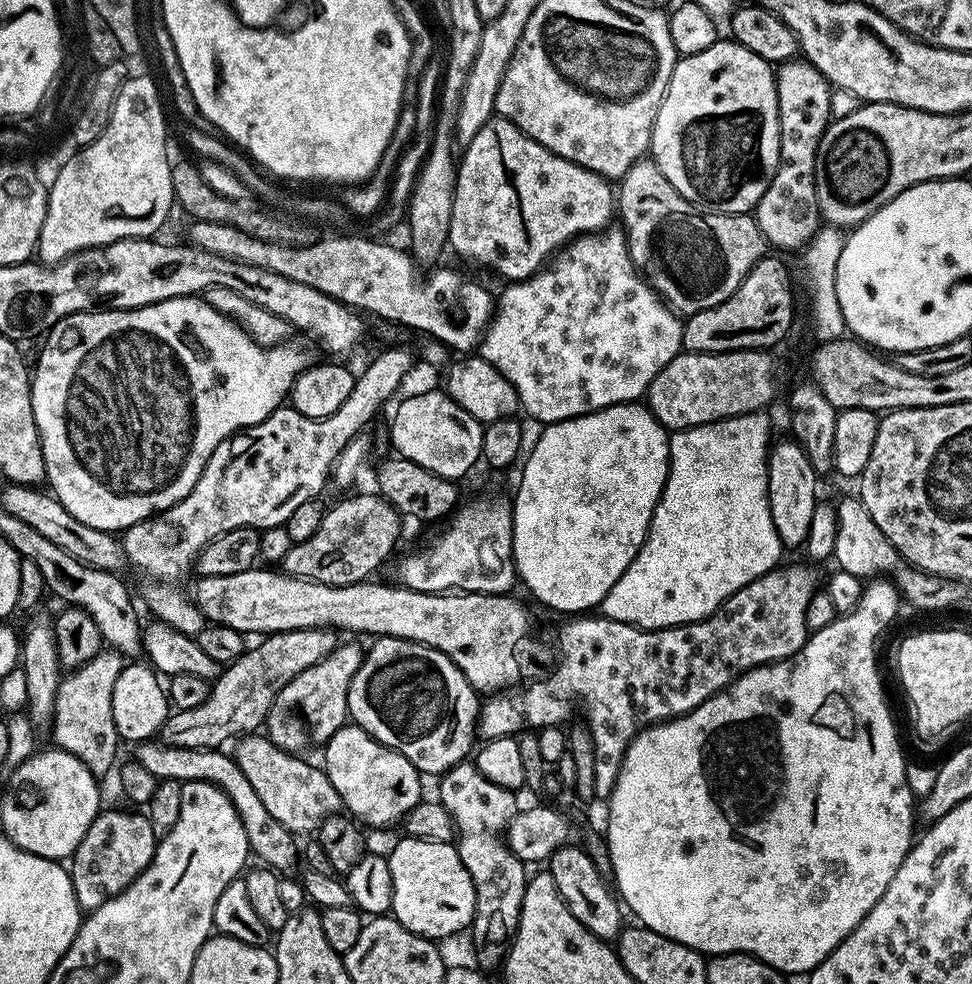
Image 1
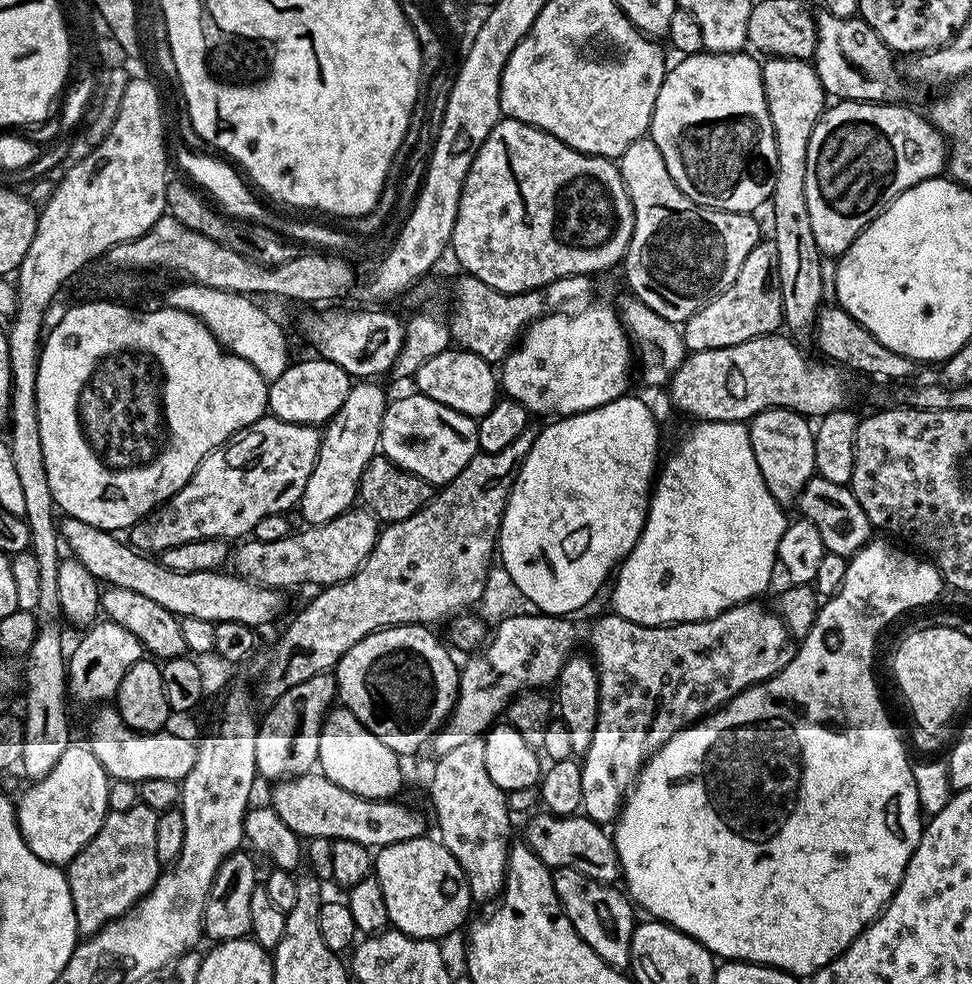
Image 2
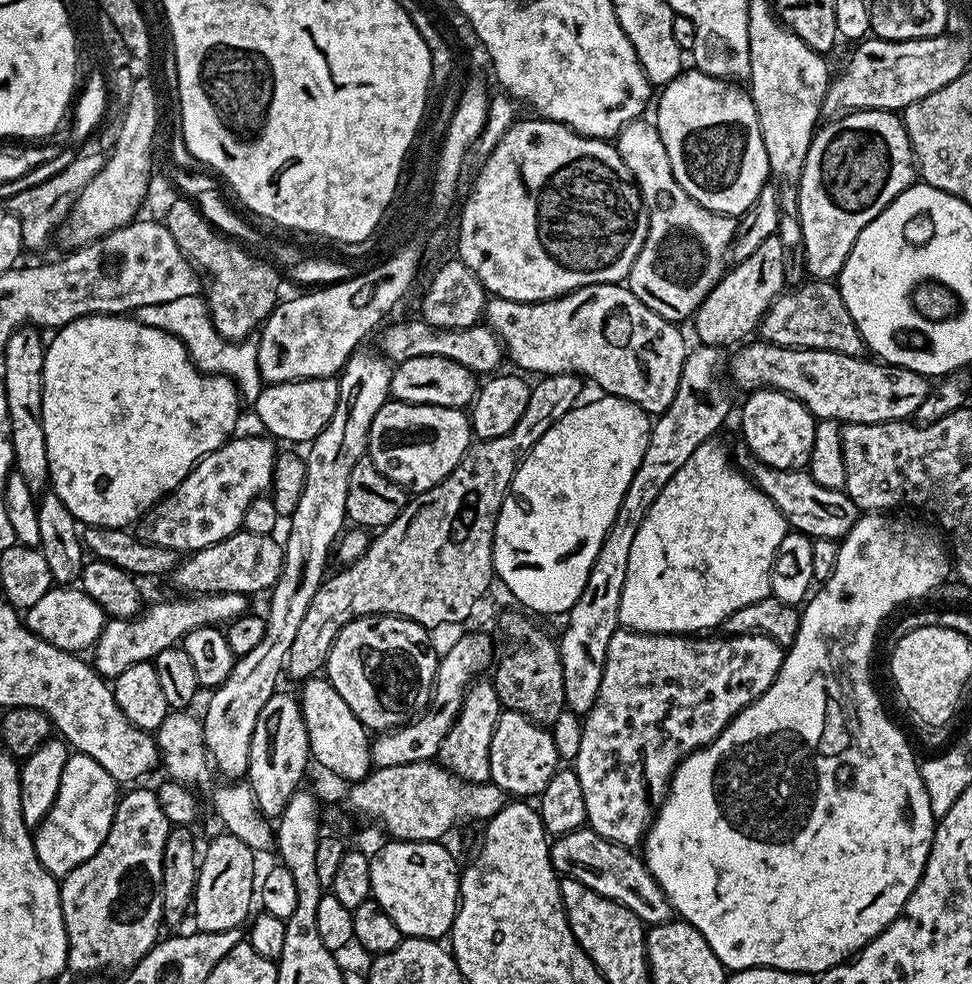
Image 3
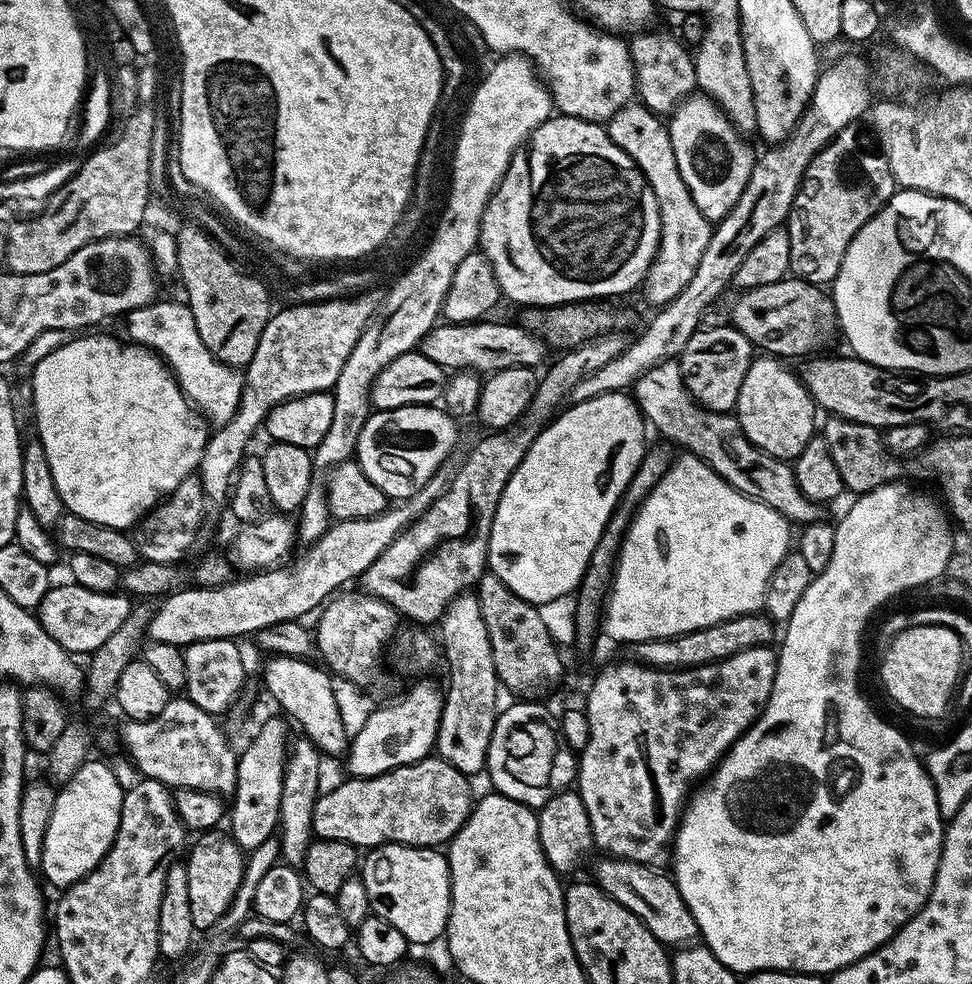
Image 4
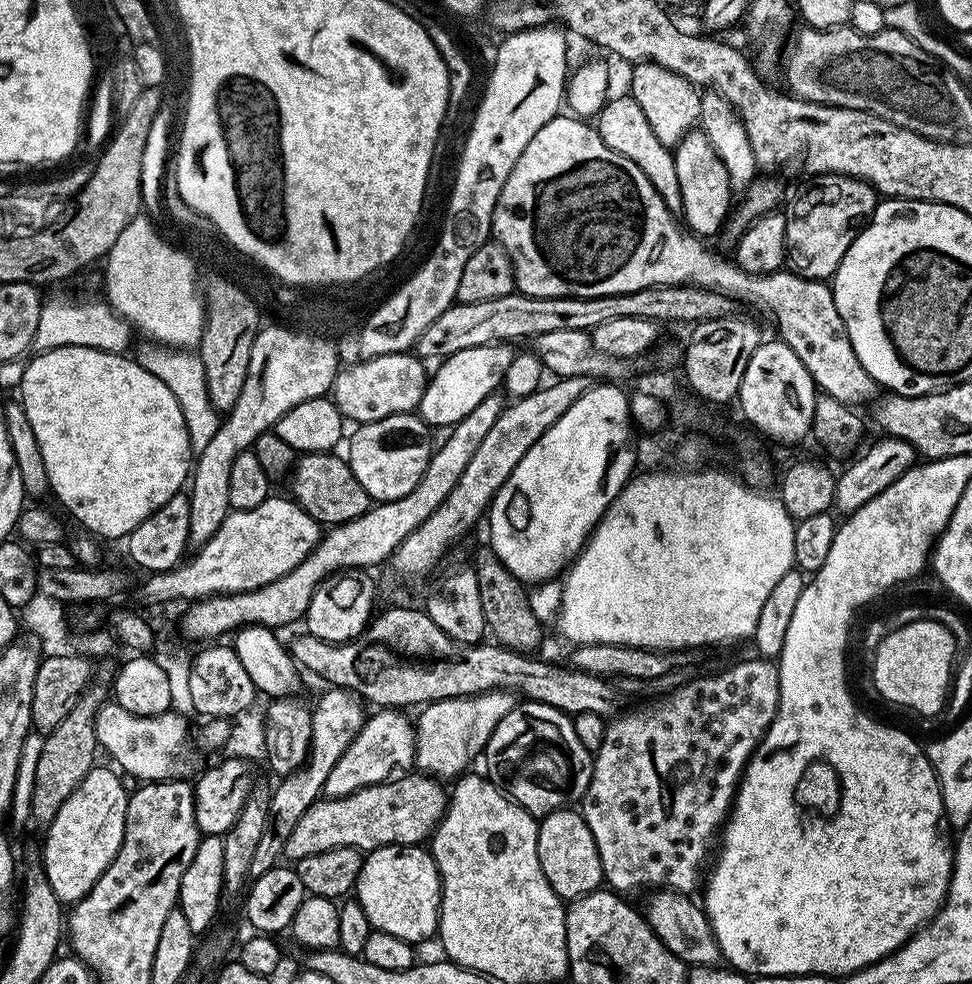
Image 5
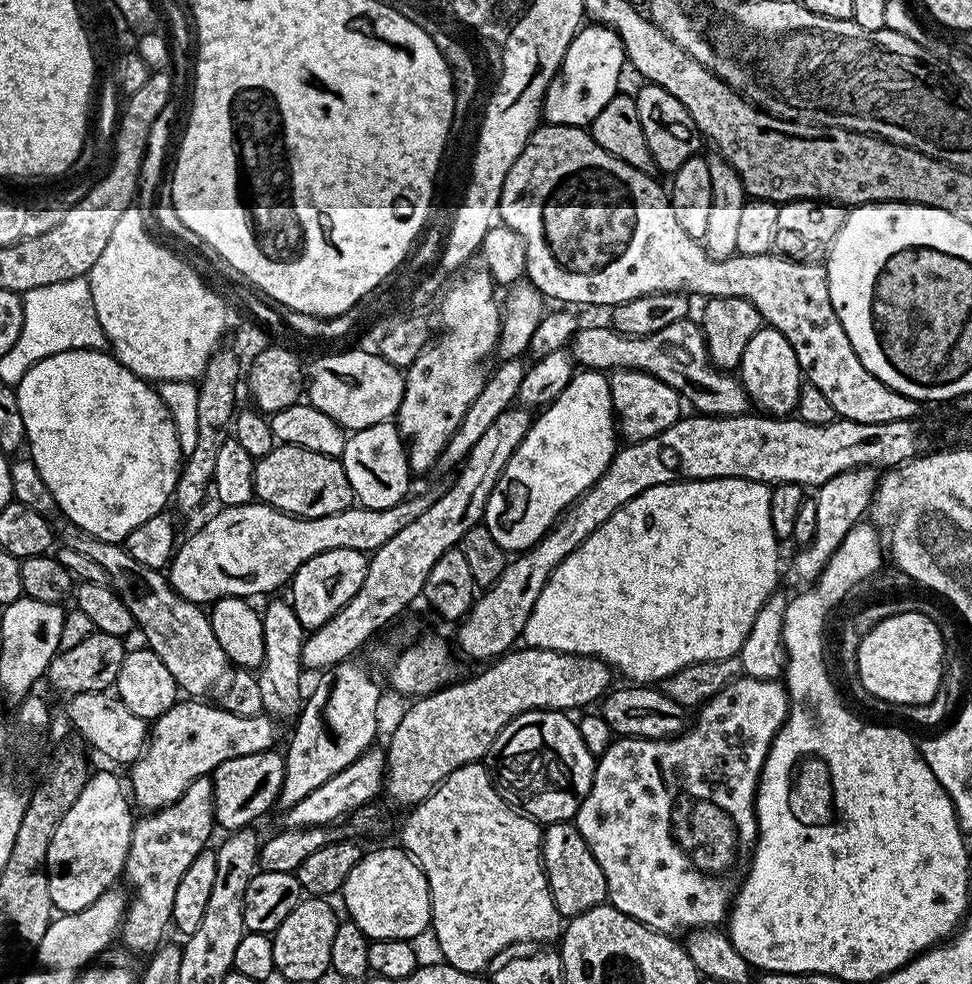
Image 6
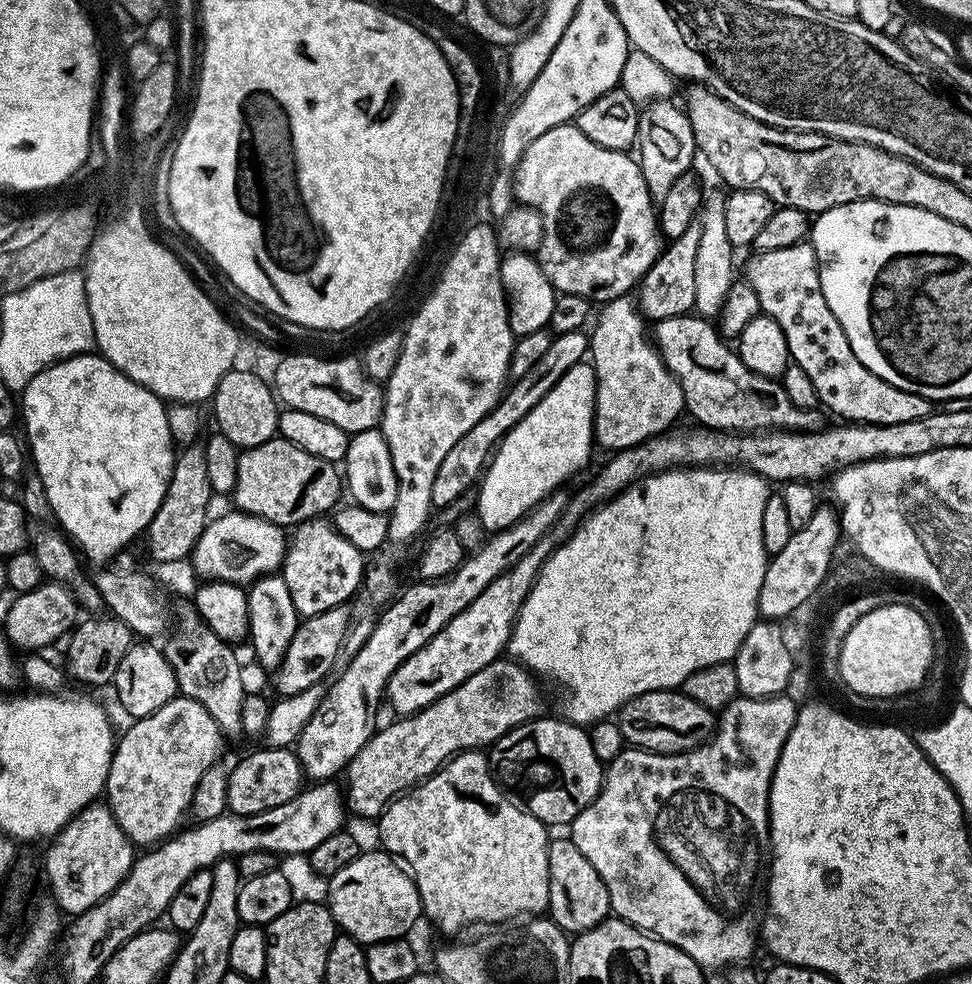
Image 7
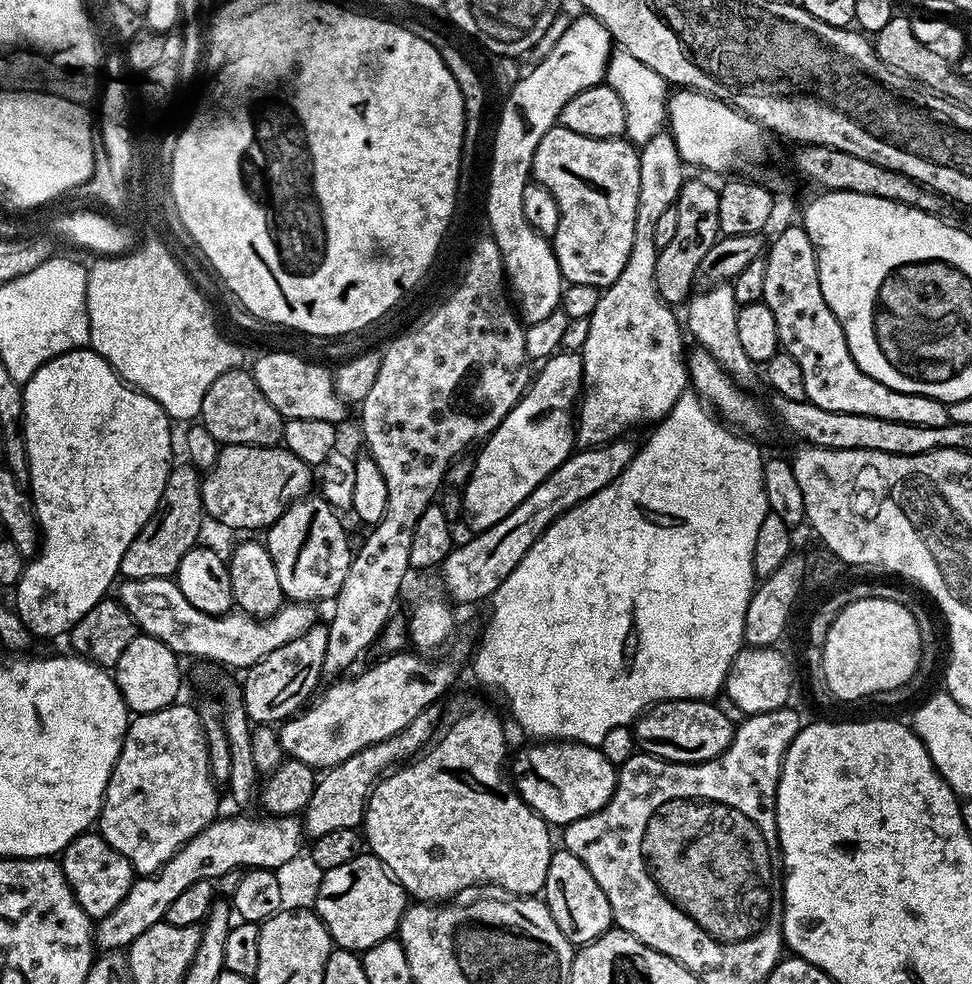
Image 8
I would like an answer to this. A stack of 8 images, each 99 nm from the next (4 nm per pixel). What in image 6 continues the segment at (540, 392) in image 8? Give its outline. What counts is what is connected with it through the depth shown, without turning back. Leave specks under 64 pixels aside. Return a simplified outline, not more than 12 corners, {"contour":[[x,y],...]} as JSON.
{"contour":[[577,371],[506,462],[482,524],[533,548],[618,451],[605,373]]}

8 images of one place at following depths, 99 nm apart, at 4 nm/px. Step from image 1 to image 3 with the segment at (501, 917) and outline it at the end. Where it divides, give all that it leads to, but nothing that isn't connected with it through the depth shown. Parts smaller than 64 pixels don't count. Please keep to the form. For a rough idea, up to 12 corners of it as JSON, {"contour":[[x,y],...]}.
{"contour":[[477,679],[435,759],[460,779],[491,781],[490,742],[502,711]]}

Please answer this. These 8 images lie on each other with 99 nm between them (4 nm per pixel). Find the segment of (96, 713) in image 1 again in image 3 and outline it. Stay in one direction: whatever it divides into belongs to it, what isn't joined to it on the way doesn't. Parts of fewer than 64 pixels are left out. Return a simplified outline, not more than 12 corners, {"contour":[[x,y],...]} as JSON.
{"contour":[[233,592],[192,594],[109,619],[94,645],[105,678],[194,630],[249,611]]}

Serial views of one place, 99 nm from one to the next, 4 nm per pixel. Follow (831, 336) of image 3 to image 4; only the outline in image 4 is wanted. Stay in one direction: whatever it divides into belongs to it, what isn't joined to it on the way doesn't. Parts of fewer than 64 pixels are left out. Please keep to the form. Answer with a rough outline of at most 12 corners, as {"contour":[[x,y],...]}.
{"contour":[[821,285],[737,291],[727,319],[753,349],[804,356],[837,335]]}

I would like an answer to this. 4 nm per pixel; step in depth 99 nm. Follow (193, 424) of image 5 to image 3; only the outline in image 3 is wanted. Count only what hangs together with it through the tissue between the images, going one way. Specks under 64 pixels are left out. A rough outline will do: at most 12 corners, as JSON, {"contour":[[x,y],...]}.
{"contour":[[203,295],[142,306],[201,372],[235,380],[245,401],[262,381],[255,343],[223,340]]}

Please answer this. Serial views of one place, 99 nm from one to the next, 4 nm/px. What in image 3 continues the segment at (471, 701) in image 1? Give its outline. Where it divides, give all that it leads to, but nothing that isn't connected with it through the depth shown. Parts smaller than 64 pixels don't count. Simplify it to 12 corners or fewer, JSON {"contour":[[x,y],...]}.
{"contour":[[342,626],[326,679],[373,733],[428,707],[429,629]]}

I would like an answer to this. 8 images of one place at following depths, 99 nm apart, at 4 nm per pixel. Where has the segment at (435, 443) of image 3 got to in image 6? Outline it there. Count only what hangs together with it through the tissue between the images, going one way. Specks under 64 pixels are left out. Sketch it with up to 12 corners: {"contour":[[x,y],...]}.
{"contour":[[395,423],[344,441],[352,495],[386,510],[409,495],[414,473]]}

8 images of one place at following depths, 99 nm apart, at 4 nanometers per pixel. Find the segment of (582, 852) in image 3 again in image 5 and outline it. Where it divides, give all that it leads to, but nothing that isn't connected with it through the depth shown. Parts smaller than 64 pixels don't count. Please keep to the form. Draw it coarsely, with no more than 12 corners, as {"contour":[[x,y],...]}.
{"contour":[[661,888],[642,915],[686,966],[722,960],[703,907]]}

